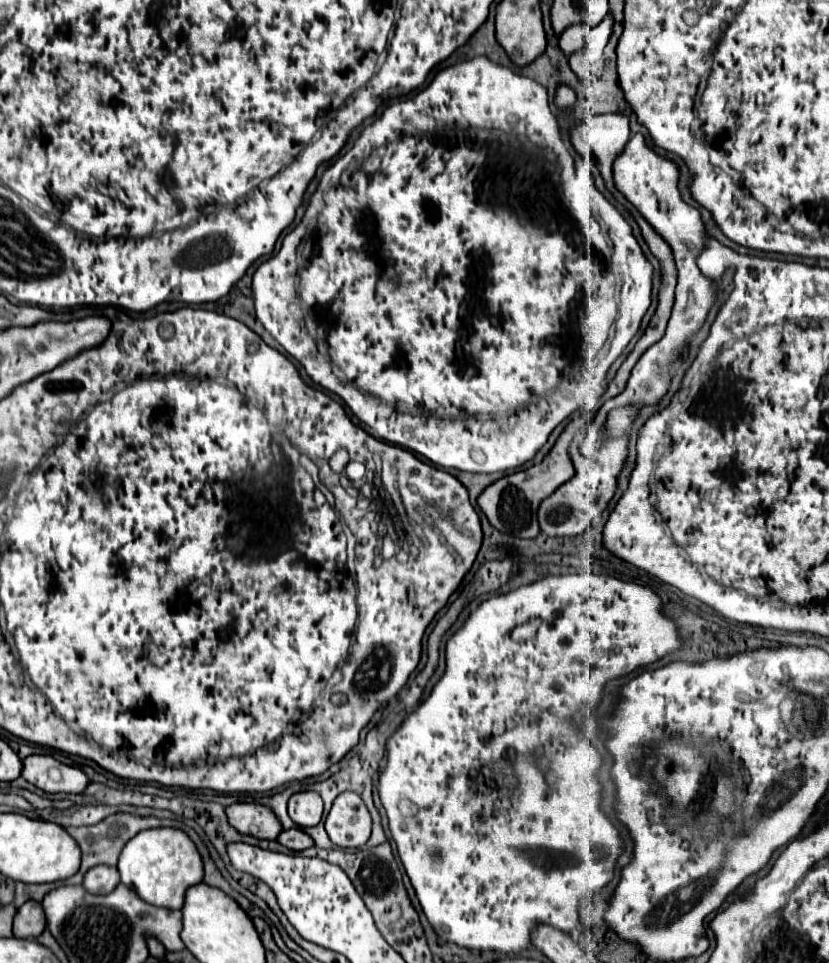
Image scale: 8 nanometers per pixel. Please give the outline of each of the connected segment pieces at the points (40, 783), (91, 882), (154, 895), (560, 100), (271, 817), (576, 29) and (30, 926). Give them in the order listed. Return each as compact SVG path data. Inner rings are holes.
M29 755L21 765L21 777L45 793L83 793L89 783L79 767L69 767L51 755Z
M97 865L89 869L83 879L83 887L93 895L111 893L117 885L119 885L119 873L115 867L109 865Z
M157 827L137 833L123 847L117 869L121 873L121 883L133 889L143 901L167 909L181 909L185 891L203 881L203 861L195 843L185 831L175 827Z
M557 87L557 95L555 95L557 107L563 111L569 111L575 105L575 93L571 87Z
M235 803L227 807L227 817L239 833L259 839L275 839L283 831L283 825L277 821L273 809L259 803Z
M573 25L569 29L565 29L565 33L559 37L559 47L565 55L573 55L577 51L583 49L583 33L585 27L583 25Z
M27 901L23 907L19 907L19 911L15 915L13 933L19 939L37 939L43 933L45 925L47 925L45 913L43 913L43 909L39 909L39 903ZM39 919L41 919L41 927L39 927Z

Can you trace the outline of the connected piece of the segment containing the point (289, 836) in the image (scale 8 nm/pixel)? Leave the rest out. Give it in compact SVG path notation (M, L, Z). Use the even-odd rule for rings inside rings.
M287 829L287 831L283 831L283 833L277 837L277 841L279 841L281 845L293 849L293 851L303 851L303 849L309 849L309 847L315 845L313 839L311 839L303 829Z

